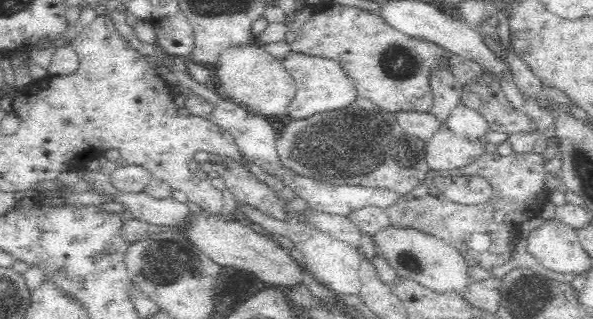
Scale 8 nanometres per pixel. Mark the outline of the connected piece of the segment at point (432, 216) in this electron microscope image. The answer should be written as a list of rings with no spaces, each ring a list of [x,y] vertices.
[[[483,151],[480,159],[466,168],[458,169],[456,173],[486,178],[493,188],[490,200],[477,205],[456,204],[436,187],[434,178],[444,176],[445,172],[430,170],[423,184],[414,188],[409,196],[396,199],[386,208],[386,214],[392,226],[414,229],[435,236],[459,251],[467,265],[491,271],[510,260],[521,237],[519,224],[524,220],[540,217],[543,205],[549,200],[550,193],[544,185],[546,164],[544,154],[533,151],[514,152],[511,156]]]

